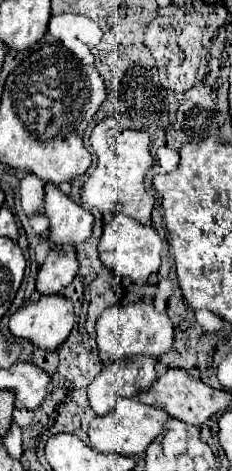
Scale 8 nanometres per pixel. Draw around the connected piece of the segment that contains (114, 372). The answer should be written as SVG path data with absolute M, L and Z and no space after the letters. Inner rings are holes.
M142 356L142 366L122 360L104 366L88 386L90 406L98 416L114 410L118 398L136 398L156 382L156 358Z

